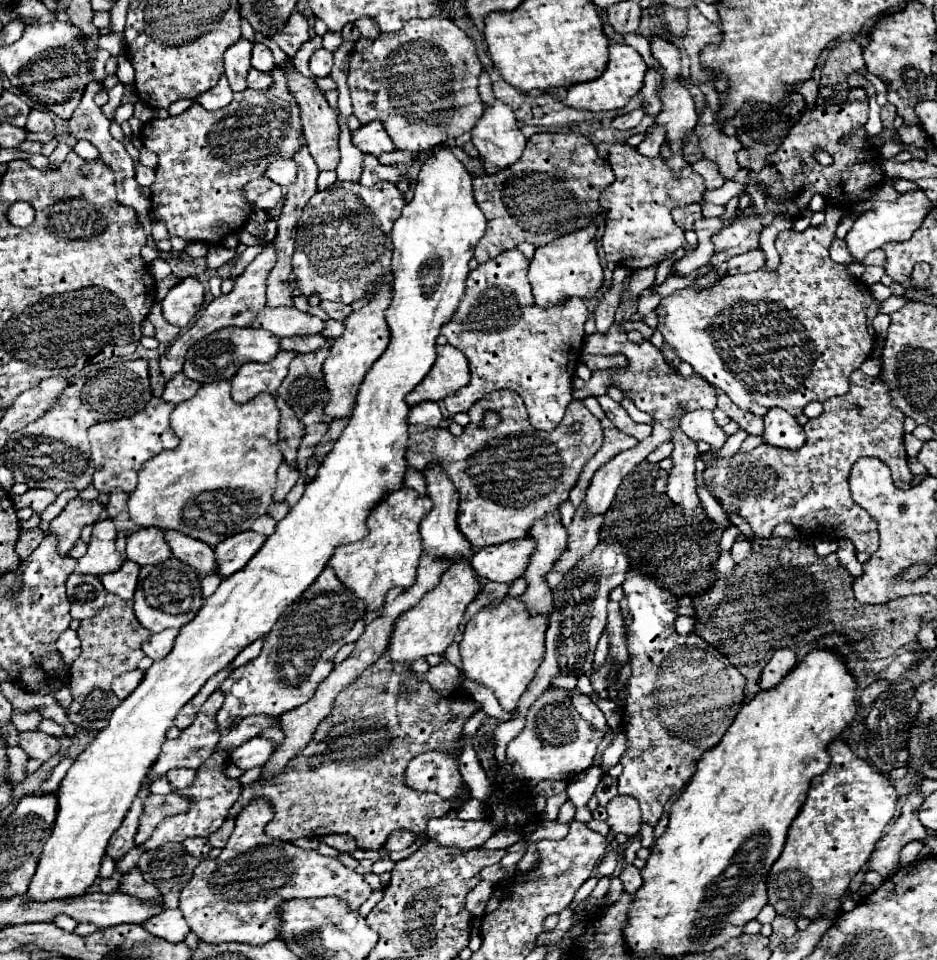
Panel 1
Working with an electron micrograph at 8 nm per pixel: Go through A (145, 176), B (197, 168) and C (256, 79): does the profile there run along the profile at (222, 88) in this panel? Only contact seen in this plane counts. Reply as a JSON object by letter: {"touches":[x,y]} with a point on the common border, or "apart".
{"A":"apart","B":{"touches":[218,108]},"C":"apart"}

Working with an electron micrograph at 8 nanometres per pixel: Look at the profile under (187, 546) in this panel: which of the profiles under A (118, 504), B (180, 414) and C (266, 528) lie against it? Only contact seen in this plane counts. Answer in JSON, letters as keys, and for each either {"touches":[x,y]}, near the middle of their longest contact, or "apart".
{"A":"apart","B":{"touches":[190,536]},"C":"apart"}

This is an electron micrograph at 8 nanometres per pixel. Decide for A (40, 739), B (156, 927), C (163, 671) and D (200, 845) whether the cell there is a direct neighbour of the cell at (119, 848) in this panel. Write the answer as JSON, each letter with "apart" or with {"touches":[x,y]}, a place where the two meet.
{"A":"apart","B":"apart","C":{"touches":[124,816]},"D":"apart"}

